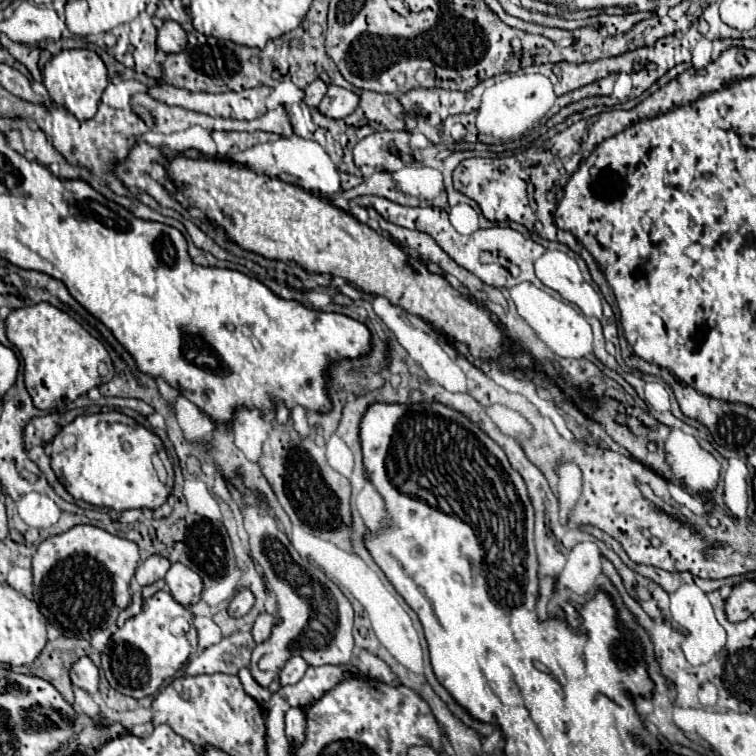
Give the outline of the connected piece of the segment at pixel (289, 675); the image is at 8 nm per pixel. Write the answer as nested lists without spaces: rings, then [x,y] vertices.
[[[290,657],[286,661],[286,665],[280,671],[280,685],[290,685],[290,683],[298,683],[304,675],[304,671],[308,669],[306,661],[302,657]]]

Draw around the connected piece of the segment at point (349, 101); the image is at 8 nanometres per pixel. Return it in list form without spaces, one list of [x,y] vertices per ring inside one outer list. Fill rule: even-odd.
[[[330,85],[324,99],[318,105],[318,111],[330,119],[342,119],[354,113],[356,107],[358,107],[358,97],[352,91]]]

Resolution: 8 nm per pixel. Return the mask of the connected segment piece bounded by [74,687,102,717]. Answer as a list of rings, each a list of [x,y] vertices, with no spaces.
[[[74,687],[74,695],[76,695],[76,707],[78,707],[78,709],[82,709],[84,713],[88,713],[90,717],[100,717],[100,715],[102,715],[100,705],[98,705],[86,691]]]

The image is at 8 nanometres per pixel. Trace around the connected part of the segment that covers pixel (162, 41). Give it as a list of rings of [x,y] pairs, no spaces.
[[[166,21],[158,31],[158,49],[164,53],[180,53],[186,49],[186,33],[176,21]]]

